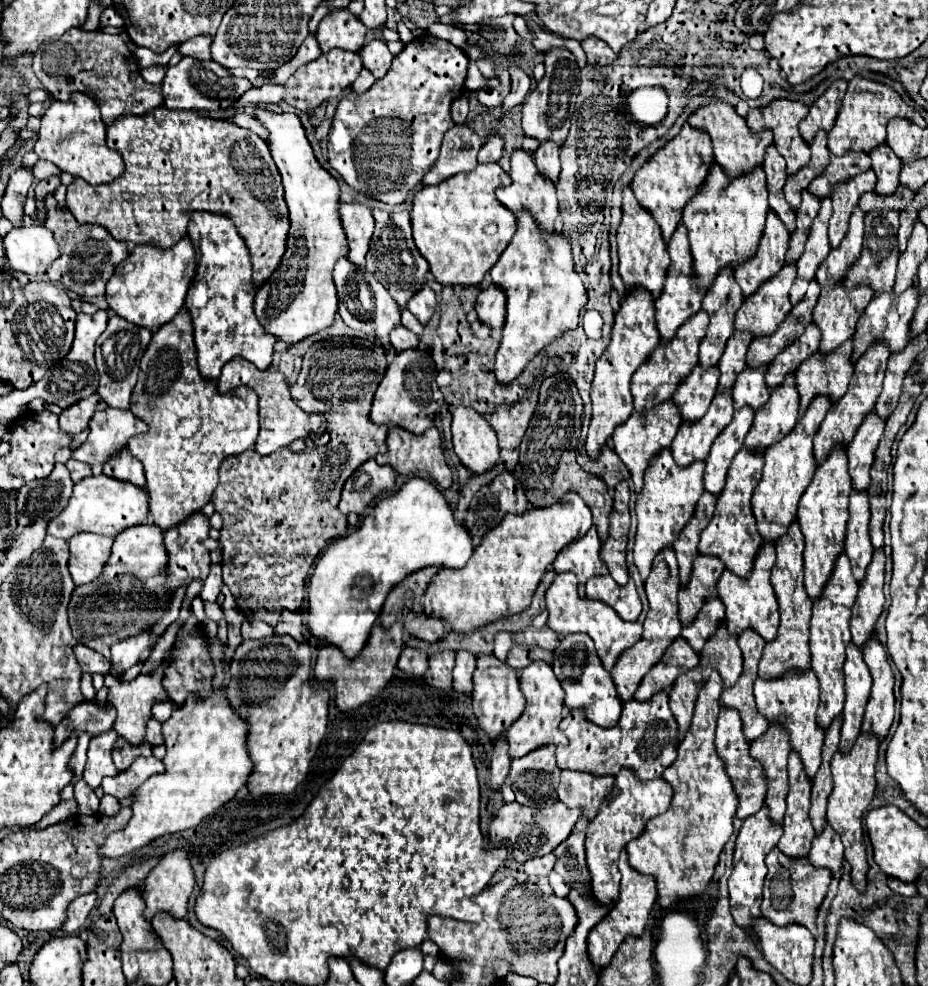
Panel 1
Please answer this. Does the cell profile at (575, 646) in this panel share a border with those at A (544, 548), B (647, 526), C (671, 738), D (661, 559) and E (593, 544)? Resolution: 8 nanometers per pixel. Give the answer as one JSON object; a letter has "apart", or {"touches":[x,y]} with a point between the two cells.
{"A":"apart","B":"apart","C":{"touches":[594,722]},"D":{"touches":[615,686]},"E":"apart"}

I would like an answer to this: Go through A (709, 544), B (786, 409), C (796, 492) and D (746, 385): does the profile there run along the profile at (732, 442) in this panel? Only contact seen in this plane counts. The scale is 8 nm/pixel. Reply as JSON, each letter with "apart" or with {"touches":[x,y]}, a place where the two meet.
{"A":{"touches":[727,470]},"B":{"touches":[750,428]},"C":"apart","D":{"touches":[746,406]}}

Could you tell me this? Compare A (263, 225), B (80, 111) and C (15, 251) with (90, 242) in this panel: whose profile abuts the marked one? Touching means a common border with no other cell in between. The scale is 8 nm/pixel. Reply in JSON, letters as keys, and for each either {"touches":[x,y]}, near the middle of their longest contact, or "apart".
{"A":{"touches":[99,224]},"B":"apart","C":{"touches":[56,243]}}

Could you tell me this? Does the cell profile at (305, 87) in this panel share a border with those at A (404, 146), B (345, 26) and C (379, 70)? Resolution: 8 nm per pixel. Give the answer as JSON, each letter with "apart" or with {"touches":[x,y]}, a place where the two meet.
{"A":{"touches":[344,88]},"B":{"touches":[341,47]},"C":{"touches":[361,59]}}

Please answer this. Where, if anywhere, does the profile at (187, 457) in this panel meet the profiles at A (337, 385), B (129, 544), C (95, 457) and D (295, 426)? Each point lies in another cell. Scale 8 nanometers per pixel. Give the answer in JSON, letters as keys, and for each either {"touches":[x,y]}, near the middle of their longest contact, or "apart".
{"A":{"touches":[220,466]},"B":{"touches":[158,525]},"C":{"touches":[143,422]},"D":{"touches":[257,404]}}

